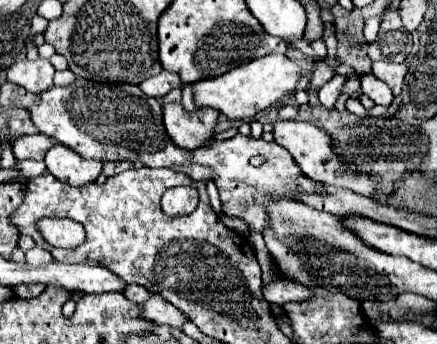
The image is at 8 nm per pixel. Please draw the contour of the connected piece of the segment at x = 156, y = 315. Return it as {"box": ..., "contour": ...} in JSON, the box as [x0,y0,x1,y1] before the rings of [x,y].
{"box":[137,293,187,327],"contour":[[[153,293],[145,303],[137,305],[137,307],[141,311],[141,317],[147,321],[153,321],[153,323],[163,323],[169,327],[181,327],[187,321],[187,317],[181,311],[177,311],[177,307],[169,305],[157,293]]]}

